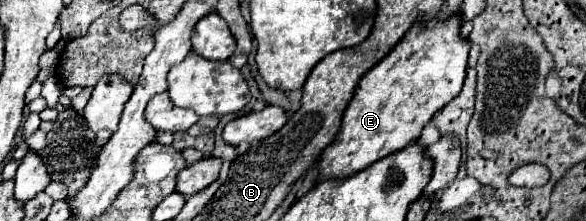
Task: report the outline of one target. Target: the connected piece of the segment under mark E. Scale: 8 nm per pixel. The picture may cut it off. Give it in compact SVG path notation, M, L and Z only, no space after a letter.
M452 16L446 22L414 24L404 40L358 82L340 132L320 156L316 182L354 176L354 172L418 140L430 118L460 94L466 78L468 50L470 42L460 36L460 16Z

